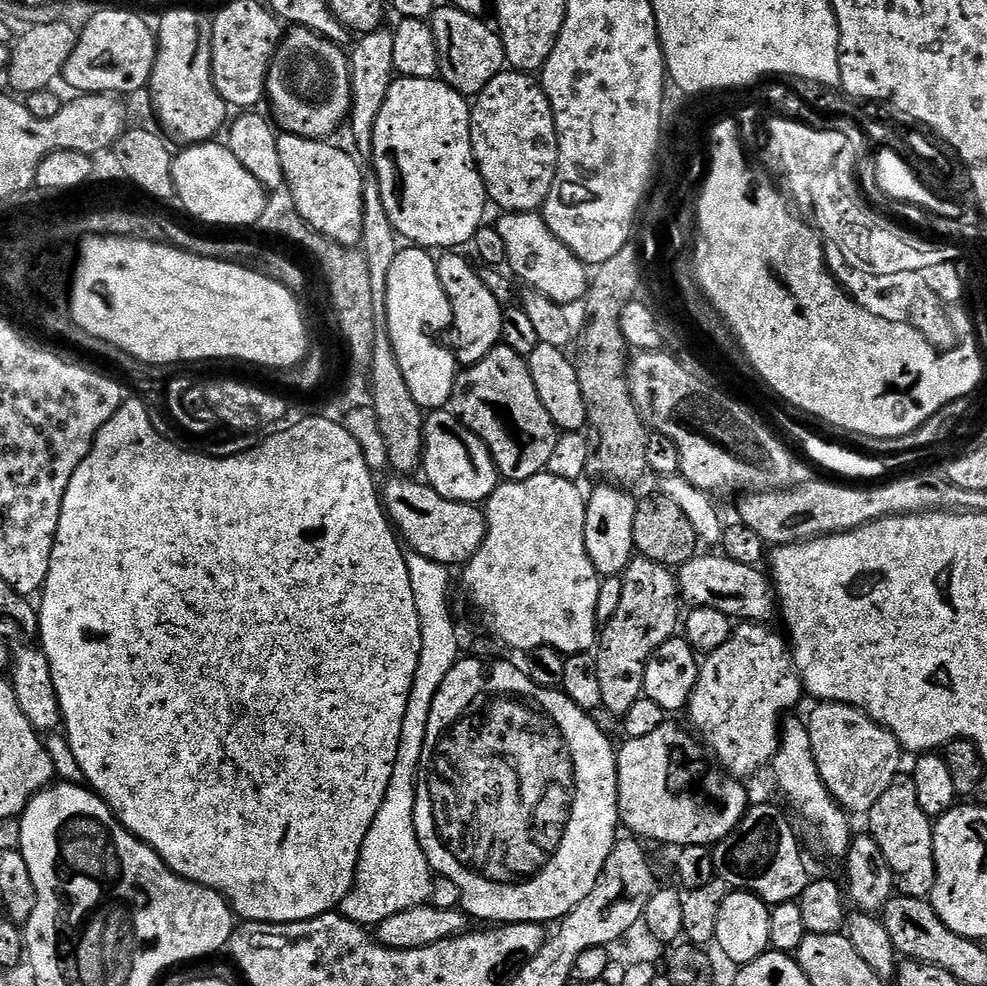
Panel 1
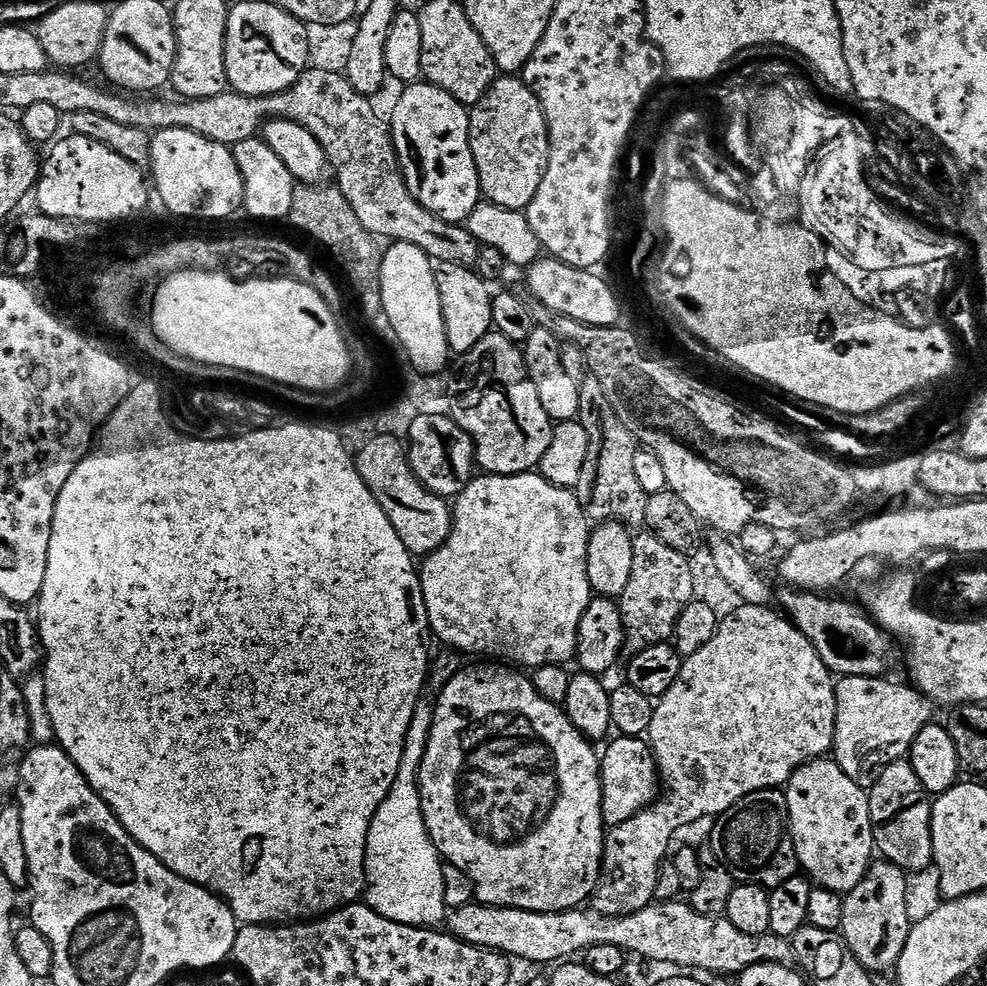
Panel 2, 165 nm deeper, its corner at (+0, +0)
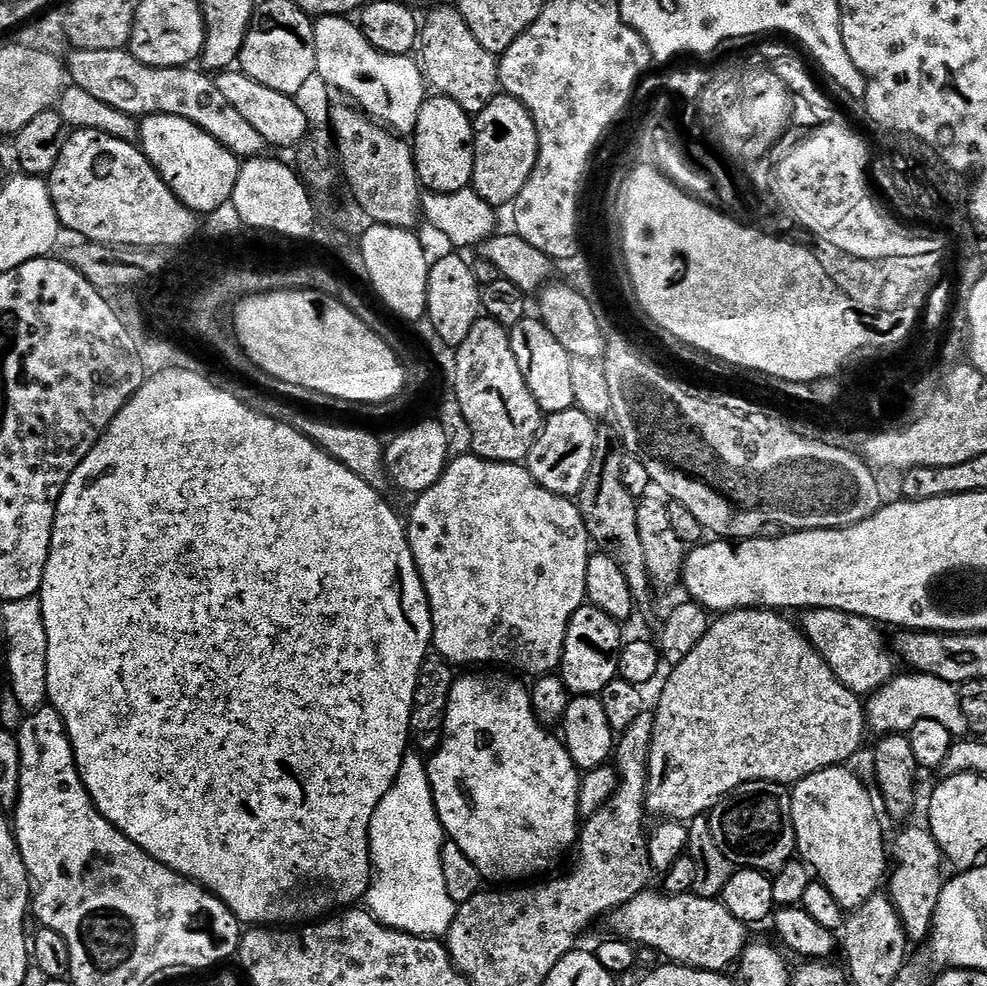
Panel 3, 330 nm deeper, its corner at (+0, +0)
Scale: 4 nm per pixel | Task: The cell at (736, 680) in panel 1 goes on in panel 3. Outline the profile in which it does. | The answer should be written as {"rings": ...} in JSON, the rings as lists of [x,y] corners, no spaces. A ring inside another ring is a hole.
{"rings":[[[739,608],[736,612],[723,613],[719,618],[713,619],[708,625],[708,633],[706,638],[702,638],[702,642],[698,642],[698,646],[694,646],[694,650],[690,652],[678,665],[675,665],[671,669],[672,672],[668,676],[668,681],[664,684],[664,689],[660,692],[660,705],[654,709],[654,715],[656,721],[654,722],[654,738],[652,739],[652,745],[650,746],[650,762],[648,763],[648,790],[644,793],[644,807],[649,813],[652,812],[656,818],[663,818],[668,822],[691,822],[698,816],[702,816],[711,813],[712,809],[720,803],[721,800],[725,800],[727,796],[731,796],[733,792],[738,788],[745,786],[756,786],[761,782],[765,784],[783,784],[785,786],[795,785],[798,780],[805,780],[810,774],[815,772],[821,772],[827,768],[834,768],[837,766],[844,766],[849,763],[848,759],[859,750],[864,744],[864,732],[866,733],[866,708],[862,703],[861,697],[856,696],[850,690],[846,690],[846,686],[842,686],[842,682],[838,682],[838,678],[834,678],[834,670],[830,670],[830,666],[824,659],[818,654],[818,650],[813,644],[805,638],[803,632],[795,623],[792,624],[788,620],[783,620],[781,613],[776,610],[765,610],[762,608]]]}

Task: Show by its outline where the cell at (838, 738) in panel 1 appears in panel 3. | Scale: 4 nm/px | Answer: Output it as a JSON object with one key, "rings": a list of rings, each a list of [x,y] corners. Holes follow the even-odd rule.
{"rings":[[[930,674],[897,675],[889,684],[873,692],[866,700],[866,724],[877,732],[877,737],[887,738],[897,734],[911,733],[912,727],[920,720],[933,720],[946,730],[953,738],[964,738],[969,735],[968,719],[962,710],[962,702],[957,685],[942,682]]]}

